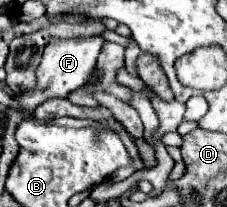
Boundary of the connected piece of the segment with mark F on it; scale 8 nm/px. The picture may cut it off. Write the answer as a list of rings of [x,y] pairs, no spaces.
[[[90,36],[90,38],[68,38],[68,40],[50,40],[44,48],[44,56],[42,62],[36,70],[38,76],[38,88],[32,92],[24,92],[18,100],[22,104],[24,110],[32,112],[34,106],[38,106],[40,102],[54,98],[54,96],[68,96],[68,92],[84,86],[94,70],[94,64],[98,60],[98,54],[102,52],[102,46],[106,44],[106,40],[102,36]]]

